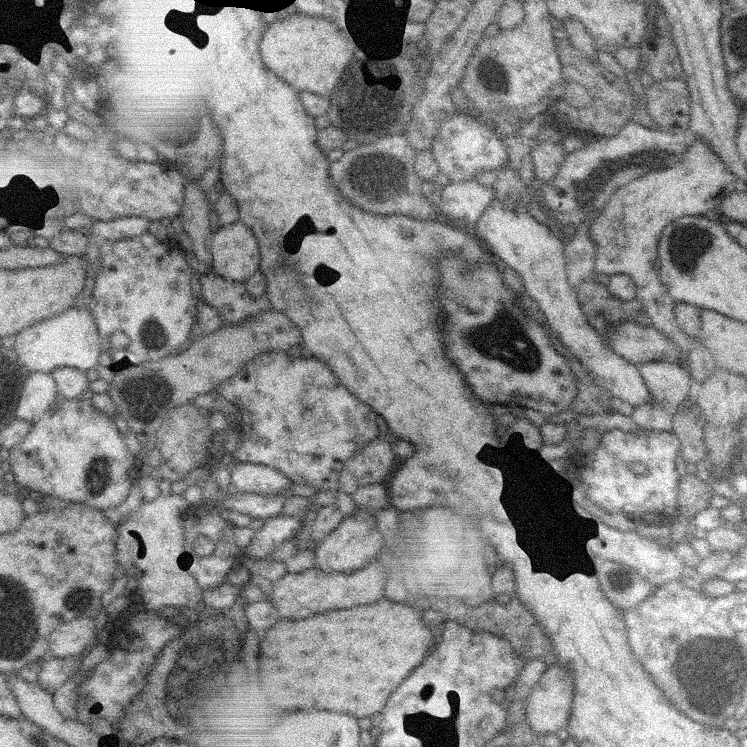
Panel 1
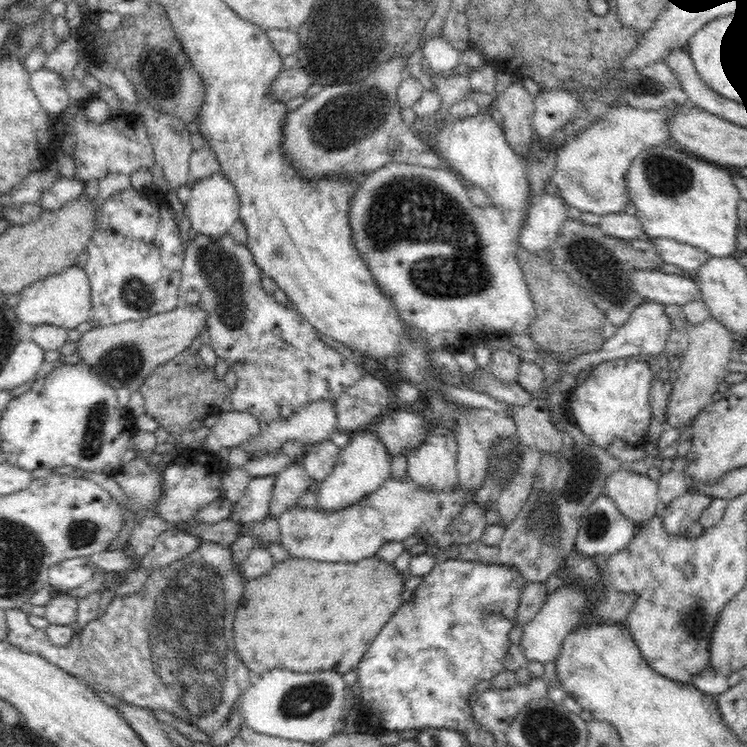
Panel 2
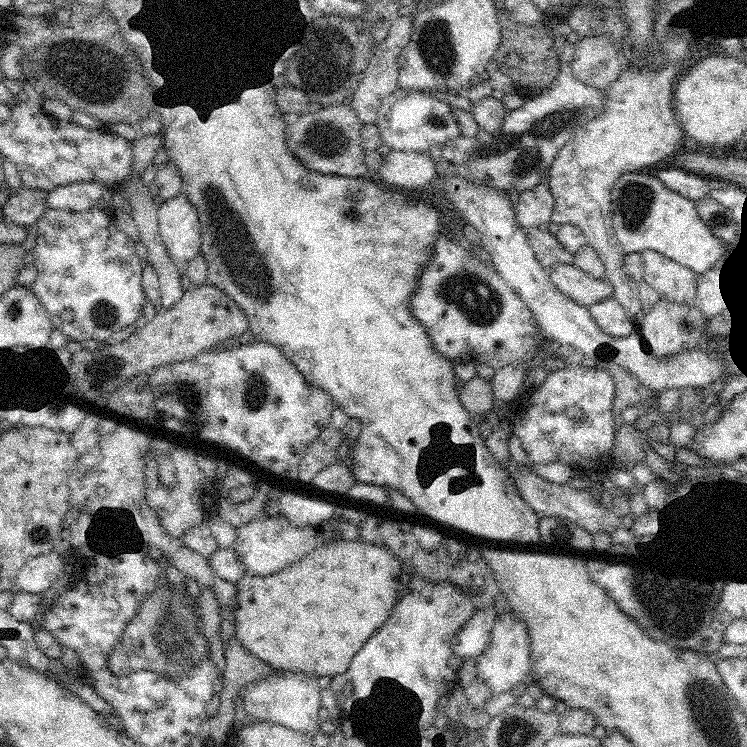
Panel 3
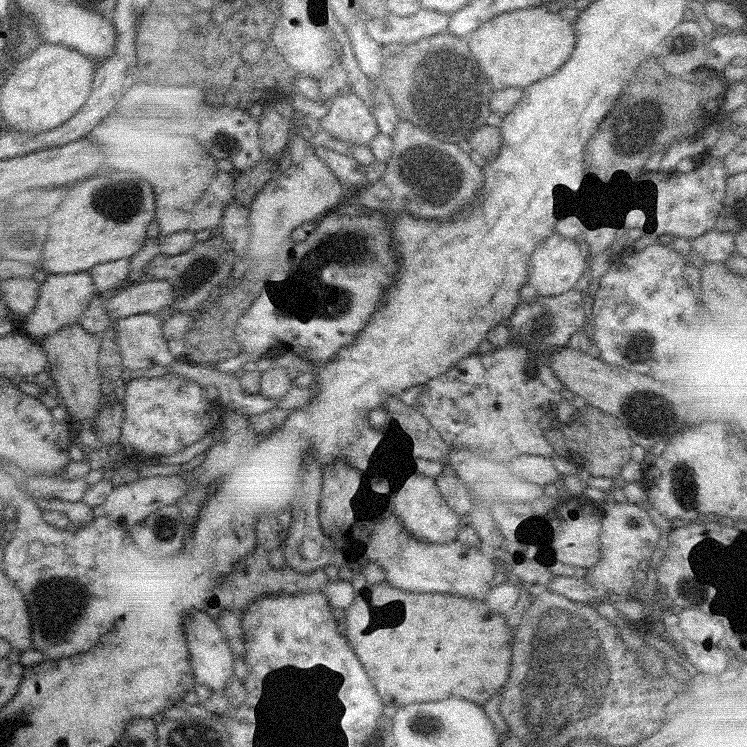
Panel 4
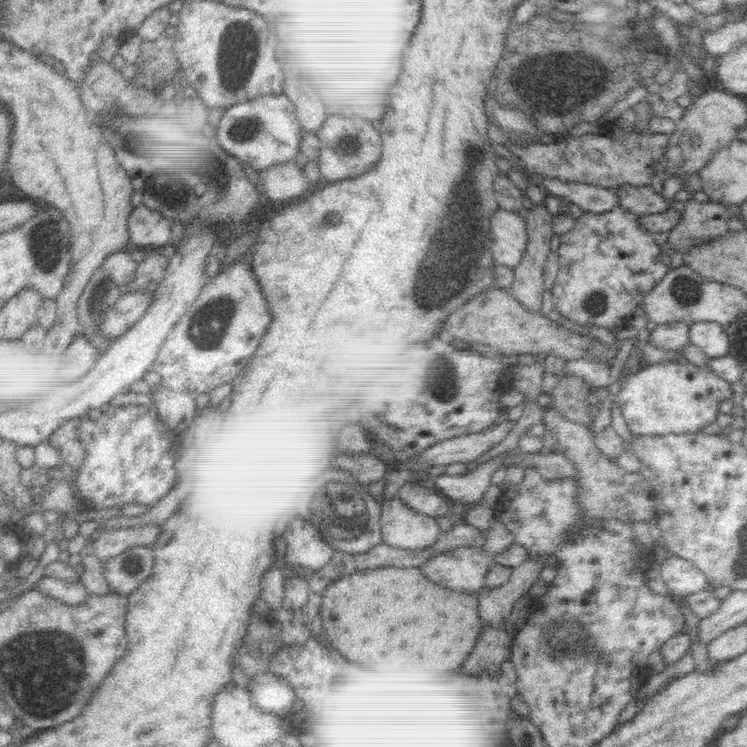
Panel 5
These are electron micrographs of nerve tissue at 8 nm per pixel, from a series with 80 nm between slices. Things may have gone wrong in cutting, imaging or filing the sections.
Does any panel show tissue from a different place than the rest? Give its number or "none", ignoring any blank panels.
none

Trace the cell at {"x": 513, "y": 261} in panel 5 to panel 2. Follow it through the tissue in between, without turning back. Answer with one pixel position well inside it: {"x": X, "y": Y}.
{"x": 213, "y": 208}

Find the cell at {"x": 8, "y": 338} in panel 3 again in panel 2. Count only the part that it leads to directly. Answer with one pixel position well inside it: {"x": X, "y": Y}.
{"x": 65, "y": 300}

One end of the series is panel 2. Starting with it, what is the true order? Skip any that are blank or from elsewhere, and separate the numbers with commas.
2, 4, 1, 3, 5

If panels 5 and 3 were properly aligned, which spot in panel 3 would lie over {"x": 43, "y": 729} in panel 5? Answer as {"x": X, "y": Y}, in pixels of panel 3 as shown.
{"x": 682, "y": 651}

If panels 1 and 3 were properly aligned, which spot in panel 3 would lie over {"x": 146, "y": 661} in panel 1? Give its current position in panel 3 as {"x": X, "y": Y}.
{"x": 118, "y": 596}

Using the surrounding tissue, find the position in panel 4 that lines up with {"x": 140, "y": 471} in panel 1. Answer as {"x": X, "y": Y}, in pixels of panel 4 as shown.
{"x": 645, "y": 480}

